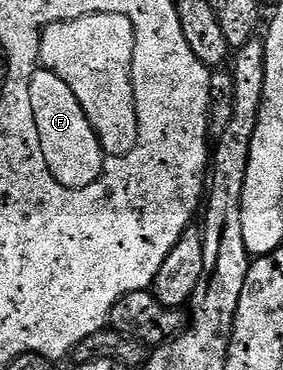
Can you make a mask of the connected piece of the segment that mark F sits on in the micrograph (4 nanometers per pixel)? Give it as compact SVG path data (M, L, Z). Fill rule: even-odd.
M42 67L38 68L37 72L34 70L30 74L28 88L29 100L38 134L41 134L41 137L43 137L41 141L49 145L47 151L55 153L55 155L51 155L51 159L53 159L51 169L67 185L79 187L79 185L89 183L97 175L97 171L99 171L99 150L101 147L100 141L92 129L92 124L89 123L88 117L84 115L84 109L77 102L77 97L73 91L69 90L69 85L60 76ZM61 147L65 147L63 149L65 159L67 159L67 153L69 153L69 159L75 159L77 165L73 165L73 167L71 165L61 165L61 167L55 165L55 159L59 159Z

